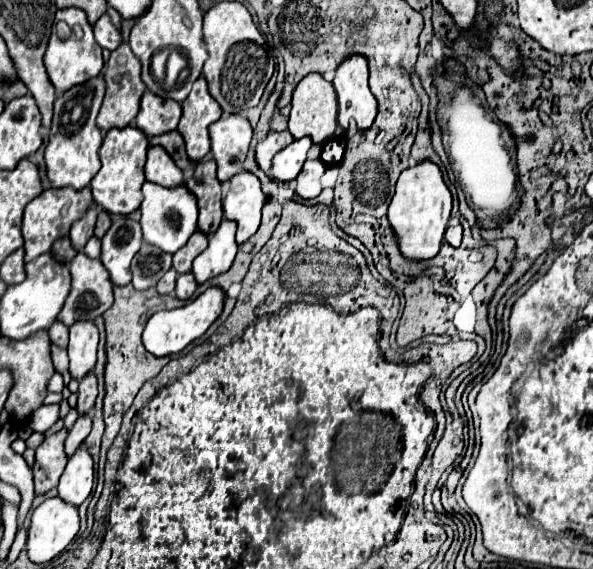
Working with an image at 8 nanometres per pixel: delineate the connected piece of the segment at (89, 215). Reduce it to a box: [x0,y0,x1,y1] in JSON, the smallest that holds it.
[69,204,99,250]

